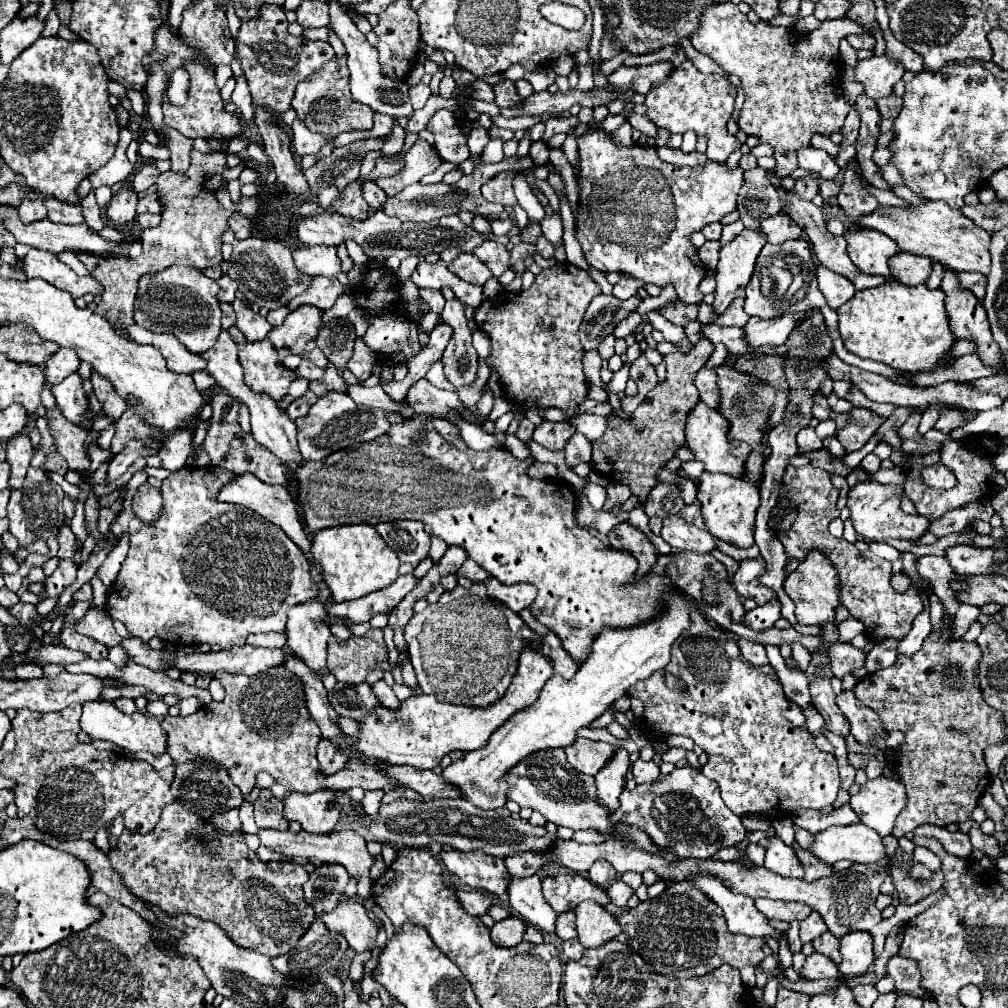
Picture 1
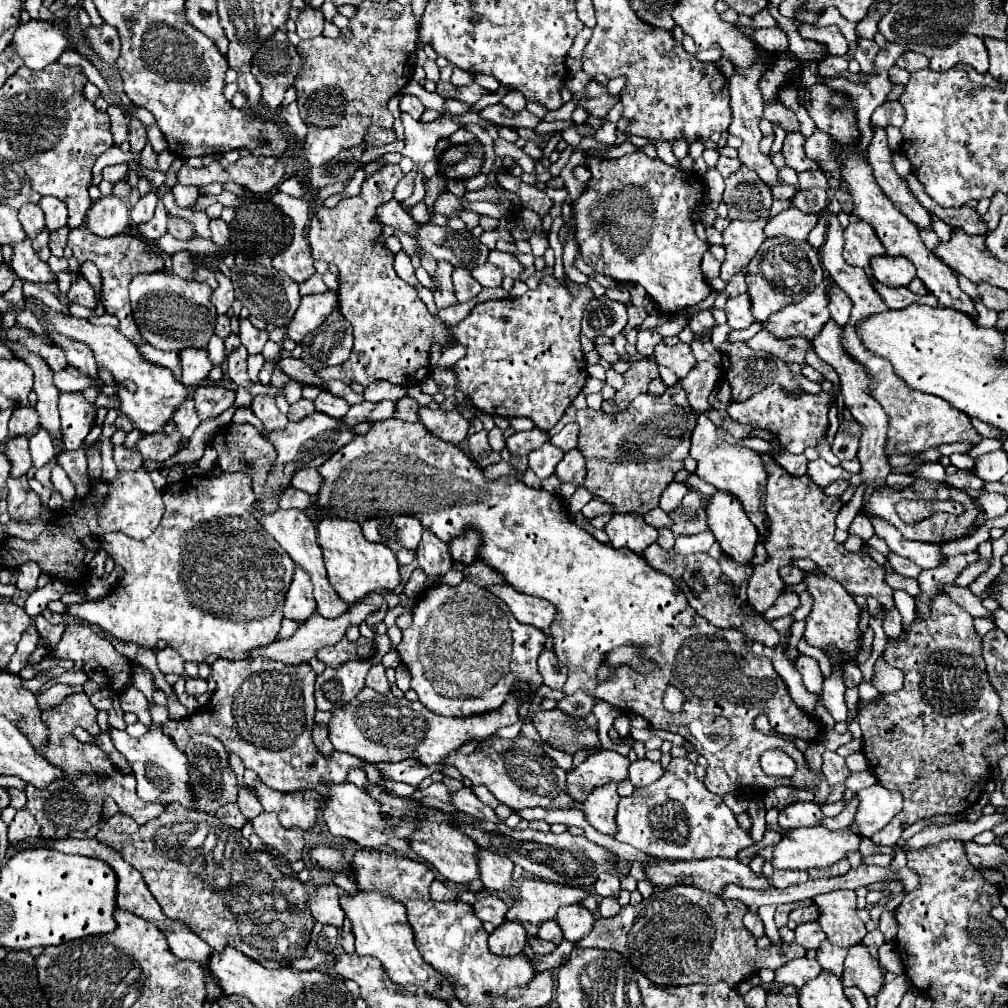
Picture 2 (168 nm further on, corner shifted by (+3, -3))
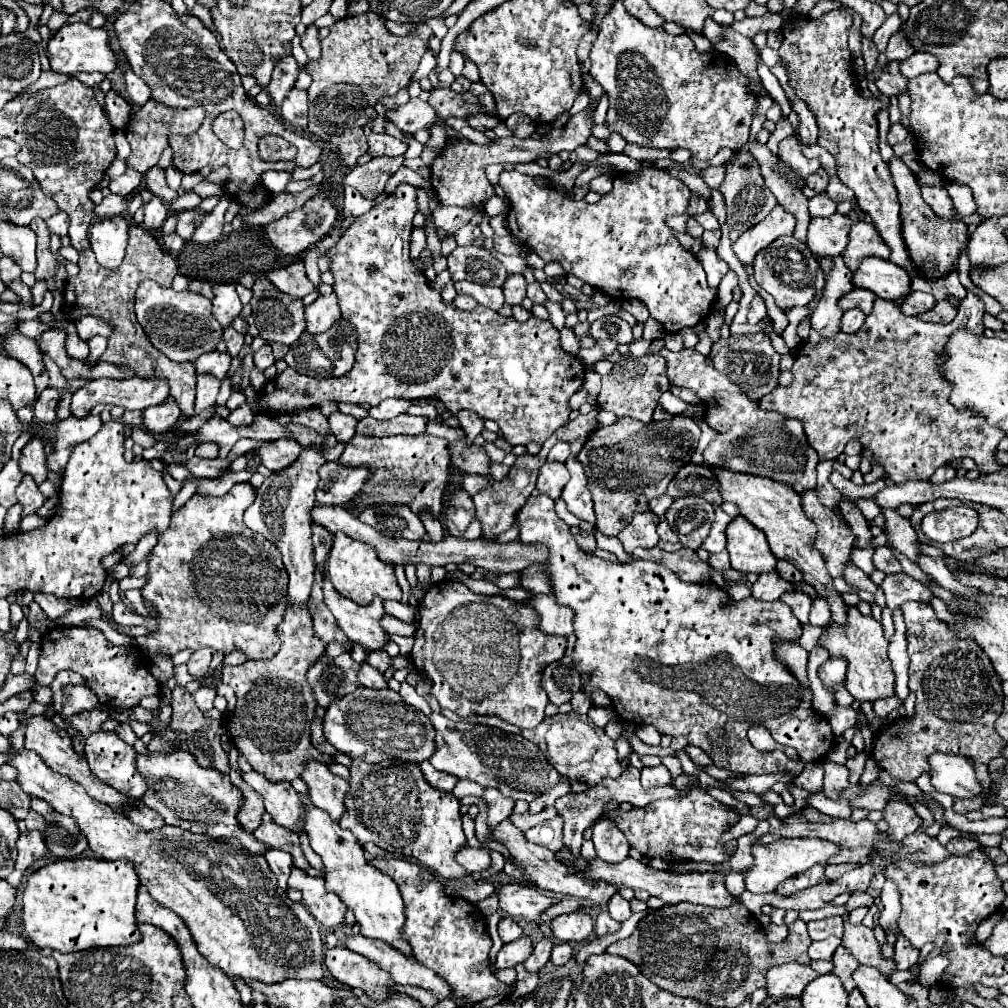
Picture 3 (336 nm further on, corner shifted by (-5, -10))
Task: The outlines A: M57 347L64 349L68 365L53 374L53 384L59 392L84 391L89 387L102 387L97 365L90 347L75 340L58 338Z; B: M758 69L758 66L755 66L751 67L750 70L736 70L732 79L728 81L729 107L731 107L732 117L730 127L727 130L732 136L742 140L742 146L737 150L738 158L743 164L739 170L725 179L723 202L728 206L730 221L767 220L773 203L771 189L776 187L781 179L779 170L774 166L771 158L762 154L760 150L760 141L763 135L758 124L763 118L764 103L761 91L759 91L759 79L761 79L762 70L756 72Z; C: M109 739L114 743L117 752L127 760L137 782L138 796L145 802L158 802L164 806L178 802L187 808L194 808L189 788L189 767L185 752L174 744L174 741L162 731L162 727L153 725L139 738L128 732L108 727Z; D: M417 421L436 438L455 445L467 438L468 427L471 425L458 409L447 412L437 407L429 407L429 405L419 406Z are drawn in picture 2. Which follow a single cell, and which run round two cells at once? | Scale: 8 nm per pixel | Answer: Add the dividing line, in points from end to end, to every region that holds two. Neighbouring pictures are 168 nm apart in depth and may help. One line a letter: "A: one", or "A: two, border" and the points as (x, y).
A: two, border (68, 365), (71, 364), (89, 378), (98, 380)
B: two, border (743, 165), (749, 167), (770, 189)
C: one
D: one

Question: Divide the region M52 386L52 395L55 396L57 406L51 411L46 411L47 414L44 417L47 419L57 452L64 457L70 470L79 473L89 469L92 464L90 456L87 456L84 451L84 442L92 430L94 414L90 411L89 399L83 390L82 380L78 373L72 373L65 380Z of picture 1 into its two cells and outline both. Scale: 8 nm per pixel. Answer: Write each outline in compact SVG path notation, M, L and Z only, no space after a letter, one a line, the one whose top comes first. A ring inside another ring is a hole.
M72 373L65 380L52 385L52 395L65 419L86 431L92 430L94 414L90 411L89 399L83 390L78 373Z
M58 406L46 413L44 417L47 419L57 452L64 457L69 469L78 473L89 469L92 461L84 451L84 442L90 431L77 428L67 421Z

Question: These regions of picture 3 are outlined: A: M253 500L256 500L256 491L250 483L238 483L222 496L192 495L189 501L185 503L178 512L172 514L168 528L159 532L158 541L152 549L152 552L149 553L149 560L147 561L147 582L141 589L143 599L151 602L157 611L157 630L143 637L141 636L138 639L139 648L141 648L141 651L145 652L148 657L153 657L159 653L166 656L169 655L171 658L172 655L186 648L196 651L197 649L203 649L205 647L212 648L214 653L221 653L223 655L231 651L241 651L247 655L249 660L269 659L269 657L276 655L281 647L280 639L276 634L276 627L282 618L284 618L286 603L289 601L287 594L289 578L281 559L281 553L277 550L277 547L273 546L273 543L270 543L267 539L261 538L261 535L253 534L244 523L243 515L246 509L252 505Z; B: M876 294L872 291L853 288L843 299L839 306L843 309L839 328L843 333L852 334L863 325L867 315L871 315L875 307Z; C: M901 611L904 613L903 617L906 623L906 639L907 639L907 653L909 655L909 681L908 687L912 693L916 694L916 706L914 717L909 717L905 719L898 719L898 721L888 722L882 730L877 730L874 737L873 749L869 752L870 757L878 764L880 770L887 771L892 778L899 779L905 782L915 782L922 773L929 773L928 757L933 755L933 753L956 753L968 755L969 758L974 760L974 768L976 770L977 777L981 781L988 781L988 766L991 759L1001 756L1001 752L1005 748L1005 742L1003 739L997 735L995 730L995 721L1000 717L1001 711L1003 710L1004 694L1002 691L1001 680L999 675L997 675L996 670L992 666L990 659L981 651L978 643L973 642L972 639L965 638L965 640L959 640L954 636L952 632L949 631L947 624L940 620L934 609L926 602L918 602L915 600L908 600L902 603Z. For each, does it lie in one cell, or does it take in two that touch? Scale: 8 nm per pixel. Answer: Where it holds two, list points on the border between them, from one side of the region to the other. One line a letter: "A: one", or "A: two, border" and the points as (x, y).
A: one
B: two, border (843, 311), (848, 308), (858, 307), (866, 315)
C: one

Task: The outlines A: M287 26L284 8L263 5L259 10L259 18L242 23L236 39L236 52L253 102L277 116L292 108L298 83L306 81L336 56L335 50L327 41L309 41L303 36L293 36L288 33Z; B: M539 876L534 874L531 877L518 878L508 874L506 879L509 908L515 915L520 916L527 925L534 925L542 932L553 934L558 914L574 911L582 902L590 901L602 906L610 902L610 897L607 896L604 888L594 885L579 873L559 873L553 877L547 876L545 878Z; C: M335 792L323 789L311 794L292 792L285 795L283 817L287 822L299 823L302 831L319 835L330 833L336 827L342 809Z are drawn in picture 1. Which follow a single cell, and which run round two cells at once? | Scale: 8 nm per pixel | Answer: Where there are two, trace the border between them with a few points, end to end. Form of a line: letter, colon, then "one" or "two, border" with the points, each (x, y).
A: one
B: two, border (542, 878), (540, 880), (542, 897), (558, 913)
C: one

